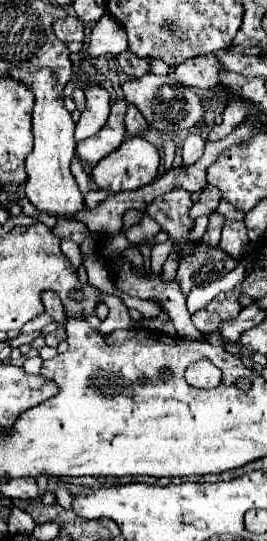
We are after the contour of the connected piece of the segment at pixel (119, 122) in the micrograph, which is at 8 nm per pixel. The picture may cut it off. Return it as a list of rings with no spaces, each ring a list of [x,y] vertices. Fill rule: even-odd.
[[[116,100],[112,104],[110,118],[104,124],[104,128],[98,134],[94,134],[92,138],[88,138],[76,146],[76,154],[80,156],[82,162],[90,162],[94,166],[126,140],[124,114],[126,114],[126,102]]]

